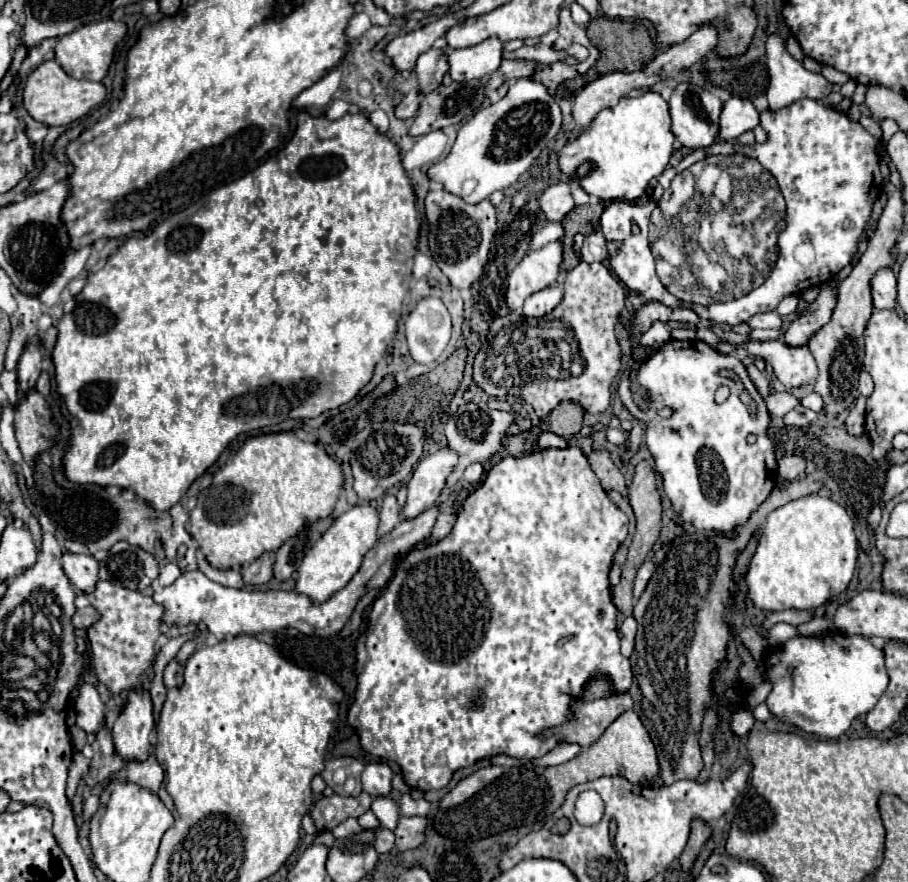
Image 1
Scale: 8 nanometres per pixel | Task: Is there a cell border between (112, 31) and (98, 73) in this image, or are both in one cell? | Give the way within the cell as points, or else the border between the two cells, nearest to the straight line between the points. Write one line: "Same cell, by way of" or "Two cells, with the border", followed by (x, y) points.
Same cell, by way of (95, 57)

